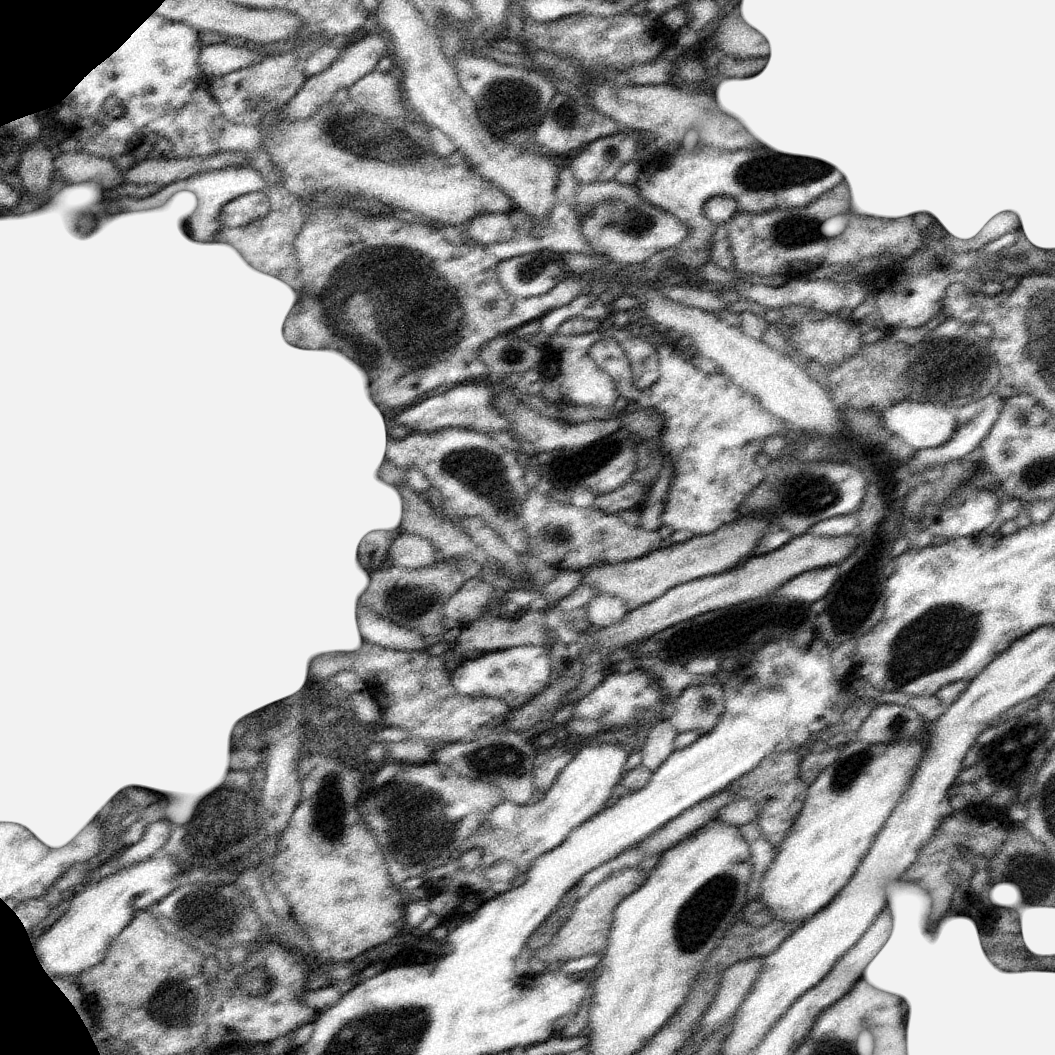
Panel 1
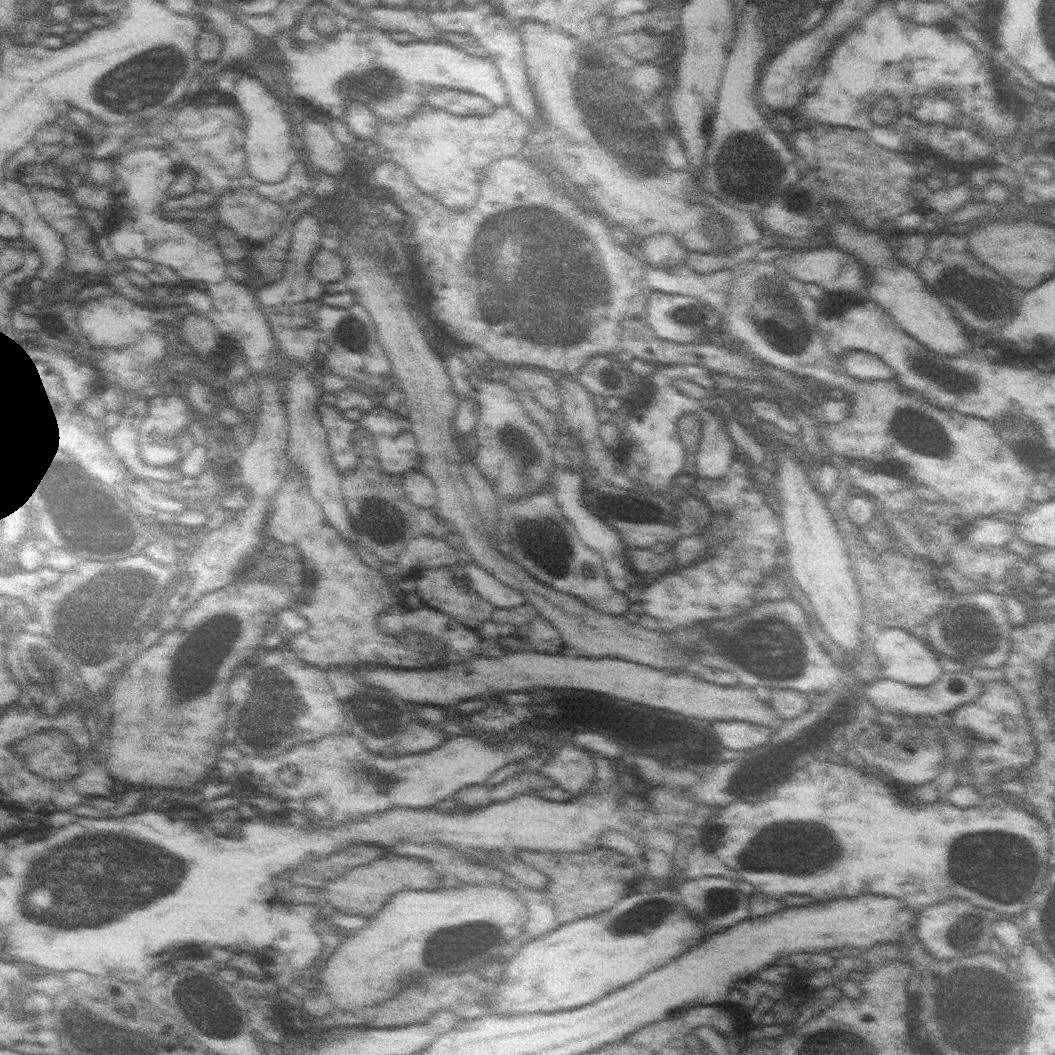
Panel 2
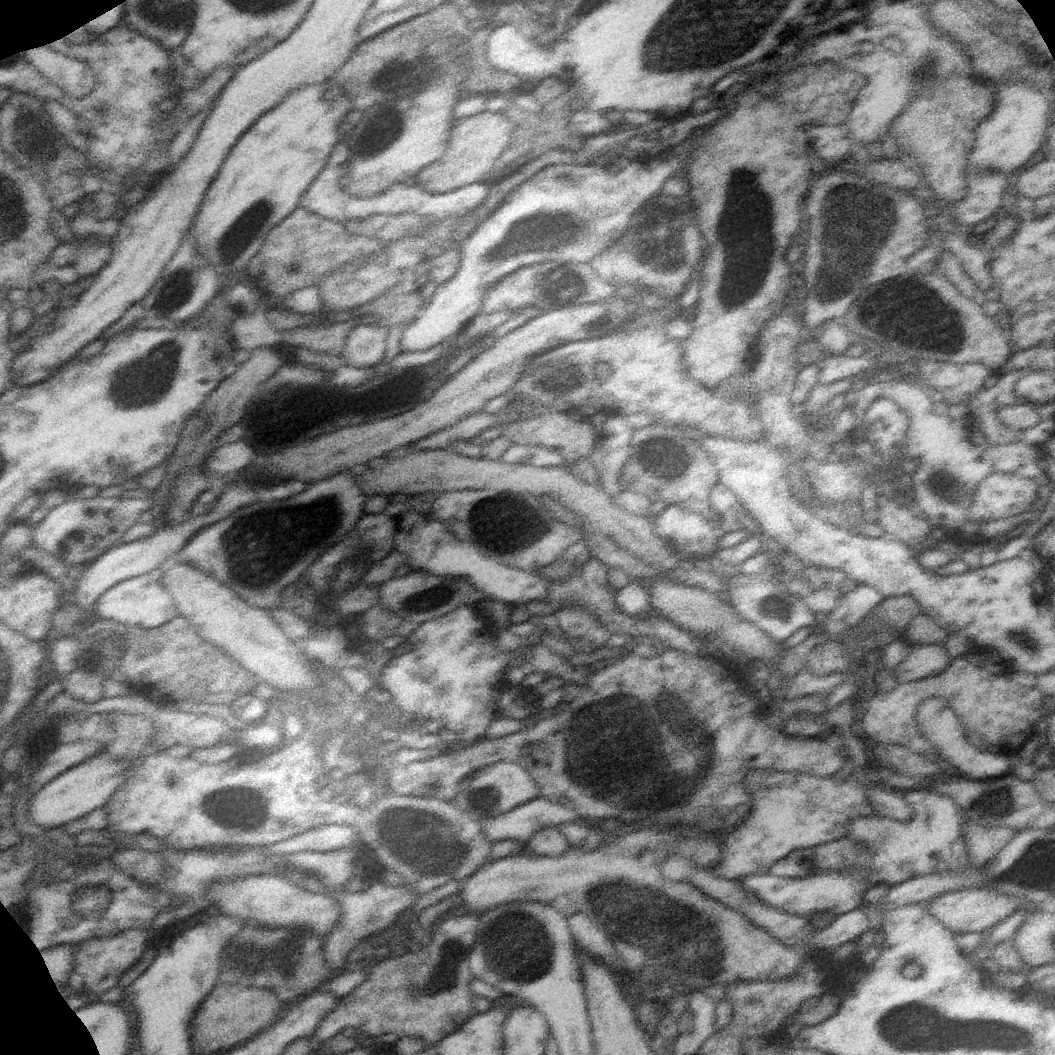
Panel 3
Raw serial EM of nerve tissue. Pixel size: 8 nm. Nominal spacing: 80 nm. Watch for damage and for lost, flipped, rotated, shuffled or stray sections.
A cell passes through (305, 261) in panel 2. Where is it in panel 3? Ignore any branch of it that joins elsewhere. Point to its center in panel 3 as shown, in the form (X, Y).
(851, 608)

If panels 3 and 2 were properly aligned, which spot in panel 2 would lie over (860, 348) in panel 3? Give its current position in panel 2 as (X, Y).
(150, 516)

